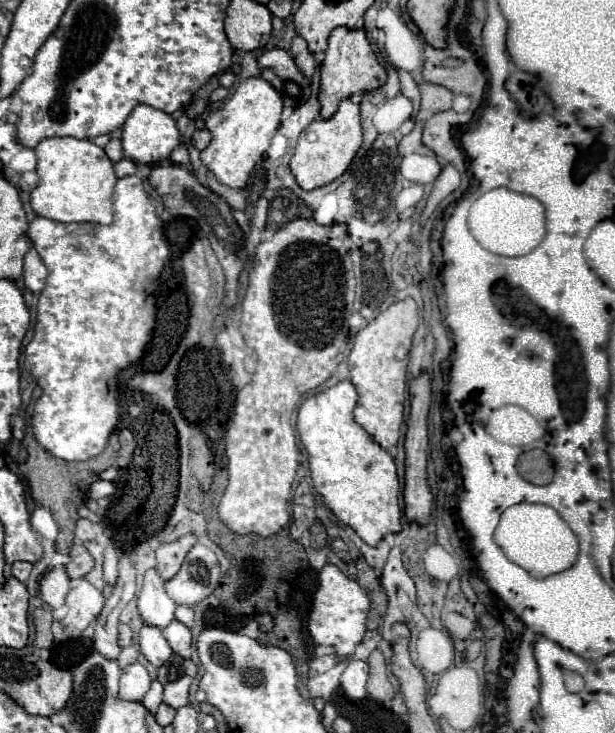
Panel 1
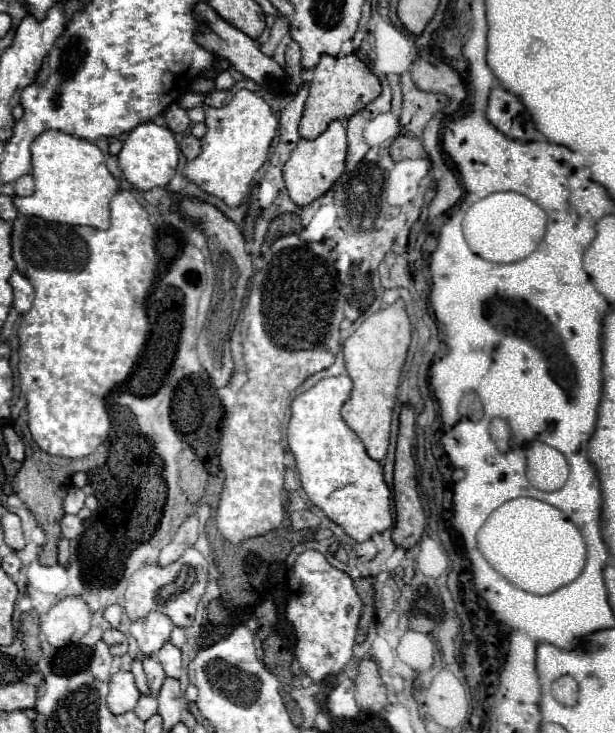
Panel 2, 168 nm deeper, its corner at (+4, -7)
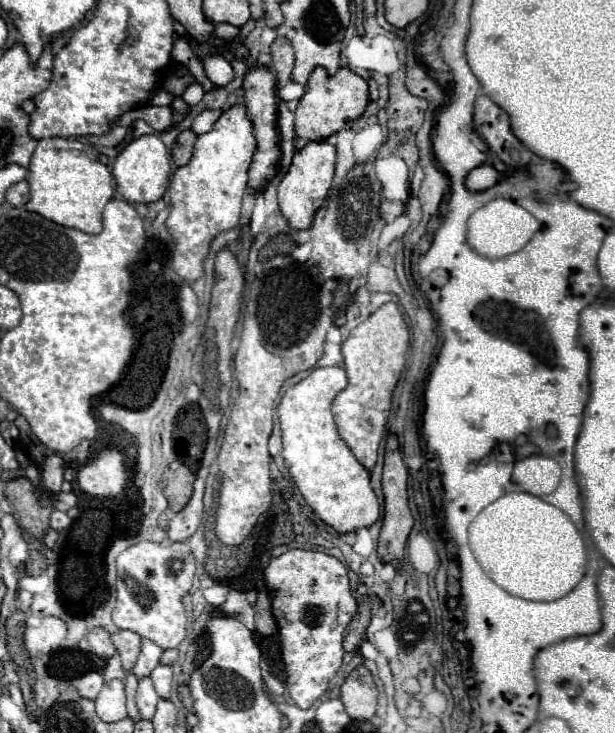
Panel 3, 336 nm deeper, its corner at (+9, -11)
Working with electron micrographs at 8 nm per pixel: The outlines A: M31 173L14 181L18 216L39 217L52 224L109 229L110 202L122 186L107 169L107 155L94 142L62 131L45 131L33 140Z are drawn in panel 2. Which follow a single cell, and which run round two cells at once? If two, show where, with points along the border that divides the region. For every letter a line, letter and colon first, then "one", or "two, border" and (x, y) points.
A: two, border (31, 173), (34, 190), (27, 195), (15, 196)

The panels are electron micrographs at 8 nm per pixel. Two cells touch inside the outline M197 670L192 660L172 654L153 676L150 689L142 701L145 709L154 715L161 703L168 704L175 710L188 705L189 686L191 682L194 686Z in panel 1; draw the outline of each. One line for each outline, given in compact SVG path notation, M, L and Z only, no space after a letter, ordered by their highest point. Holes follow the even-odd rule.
M172 654L169 657L169 660L165 664L161 665L161 668L157 669L154 676L159 679L159 682L163 685L163 703L168 704L171 708L182 708L190 703L190 700L187 700L189 696L189 686L193 682L193 686L197 680L196 673L198 668L192 660L181 658L175 654Z
M153 676L150 689L145 694L142 704L145 709L151 712L153 715L157 712L159 704L163 703L163 685L159 682L157 677Z

